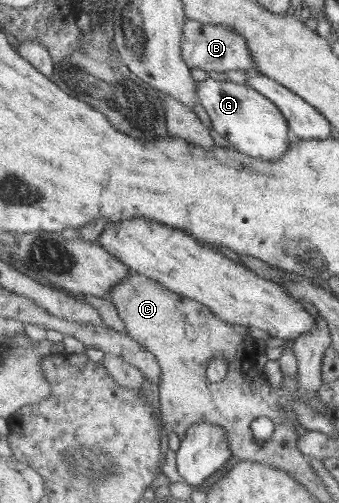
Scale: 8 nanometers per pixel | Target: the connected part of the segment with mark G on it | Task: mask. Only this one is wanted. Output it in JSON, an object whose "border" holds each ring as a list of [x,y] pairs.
{"border":[[[207,77],[198,83],[198,96],[215,131],[224,136],[236,150],[268,161],[282,158],[286,155],[286,150],[290,150],[290,145],[293,145],[294,136],[289,121],[273,100],[252,86]]]}

